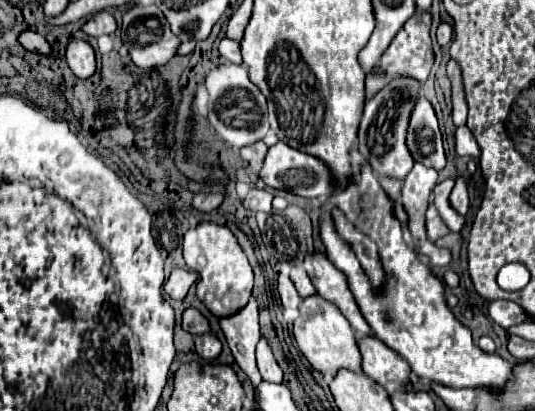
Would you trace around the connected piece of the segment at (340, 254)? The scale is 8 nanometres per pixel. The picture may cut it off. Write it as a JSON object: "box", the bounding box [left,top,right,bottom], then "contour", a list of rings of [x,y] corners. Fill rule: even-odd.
{"box":[320,169,514,391],"contour":[[[362,169],[360,181],[356,185],[344,189],[342,193],[334,193],[326,201],[326,205],[322,207],[320,235],[326,245],[328,259],[348,277],[350,289],[374,335],[382,339],[390,349],[400,353],[418,377],[452,389],[486,387],[490,391],[500,391],[512,379],[514,363],[498,353],[484,353],[478,345],[474,345],[470,329],[454,317],[446,303],[444,283],[430,271],[426,263],[418,259],[412,249],[406,247],[406,243],[402,241],[400,221],[396,221],[392,211],[392,201],[380,187],[378,178],[372,175],[372,169]],[[334,207],[342,209],[356,227],[360,227],[376,241],[386,273],[386,281],[380,293],[372,291],[370,281],[364,275],[356,255],[352,253],[348,243],[336,233],[330,217],[330,211]]]}

